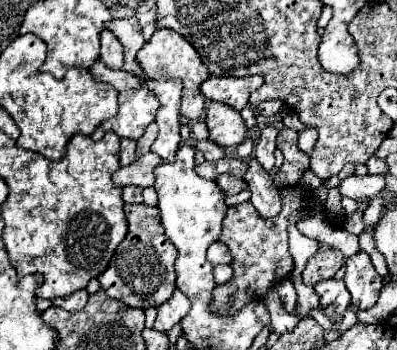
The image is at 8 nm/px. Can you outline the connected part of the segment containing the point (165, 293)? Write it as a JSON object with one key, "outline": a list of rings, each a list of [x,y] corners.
{"outline":[[[144,203],[126,205],[124,213],[128,219],[128,235],[118,245],[118,251],[114,253],[110,267],[98,277],[98,281],[108,297],[118,299],[126,303],[128,307],[138,307],[138,309],[154,307],[156,309],[162,303],[166,303],[176,289],[174,261],[176,261],[178,251],[164,235],[164,229],[158,217],[160,213],[158,207],[148,207]]]}

